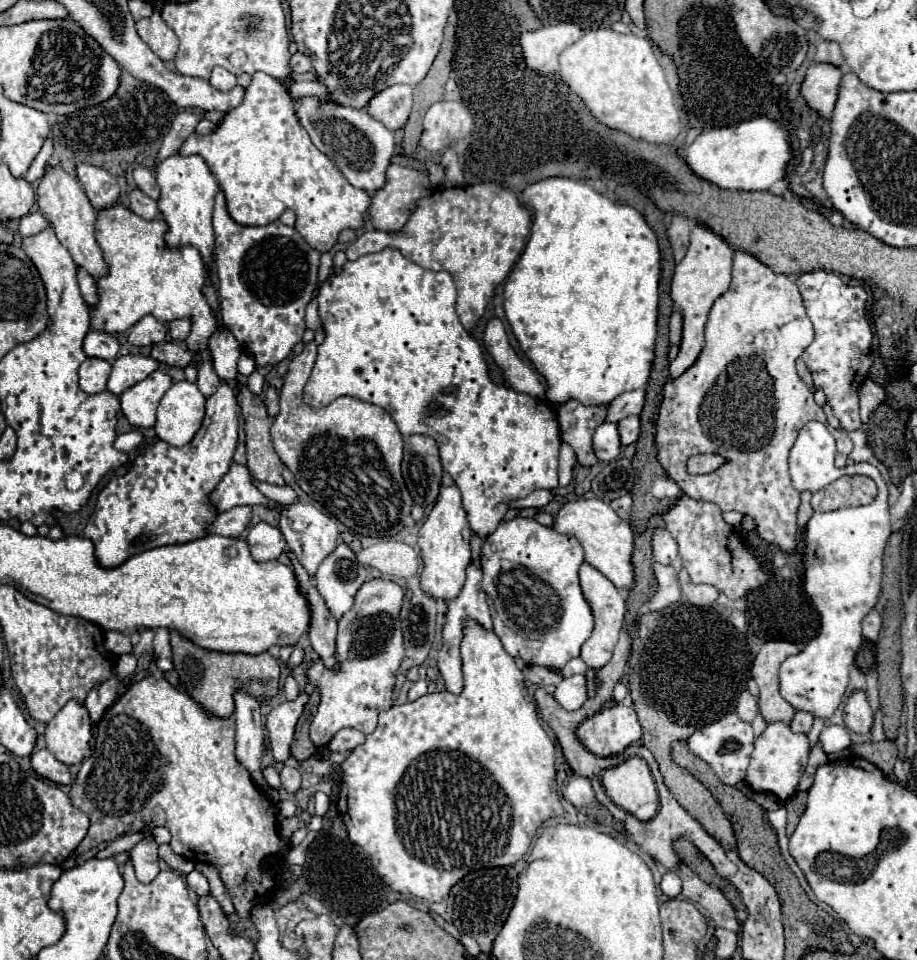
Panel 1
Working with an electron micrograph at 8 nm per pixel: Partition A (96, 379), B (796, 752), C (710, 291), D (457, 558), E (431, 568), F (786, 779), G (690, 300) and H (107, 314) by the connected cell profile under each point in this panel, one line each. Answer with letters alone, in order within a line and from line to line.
A
B F
C G
D E
H

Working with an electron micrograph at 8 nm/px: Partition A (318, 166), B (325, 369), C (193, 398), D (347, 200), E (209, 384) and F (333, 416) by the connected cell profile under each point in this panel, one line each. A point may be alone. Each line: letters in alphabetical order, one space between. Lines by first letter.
A D
B
C
E
F

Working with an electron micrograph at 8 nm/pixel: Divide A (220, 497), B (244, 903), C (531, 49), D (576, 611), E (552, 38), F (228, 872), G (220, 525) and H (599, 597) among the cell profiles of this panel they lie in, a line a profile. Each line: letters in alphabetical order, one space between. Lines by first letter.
A
B F
C E
D
G
H

